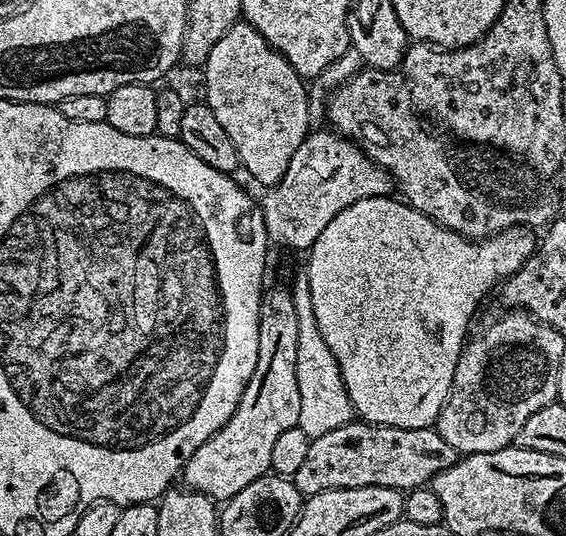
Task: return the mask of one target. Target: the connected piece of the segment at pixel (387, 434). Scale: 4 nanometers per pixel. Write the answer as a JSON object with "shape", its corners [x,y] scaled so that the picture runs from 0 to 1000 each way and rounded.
{"shape":[[[620,784],[588,806],[548,819],[544,853],[516,886],[535,925],[606,914],[608,910],[693,910],[723,918],[737,907],[765,901],[784,873],[799,873],[813,849],[767,799],[693,799],[659,795],[654,787]]]}

